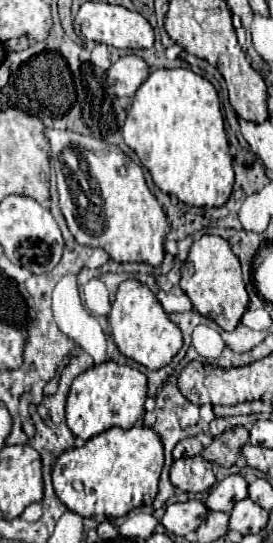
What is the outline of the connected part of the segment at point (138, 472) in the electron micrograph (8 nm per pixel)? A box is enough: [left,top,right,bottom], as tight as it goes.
[51,425,163,517]

